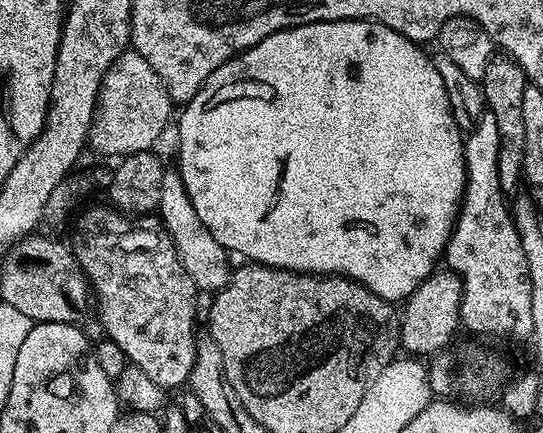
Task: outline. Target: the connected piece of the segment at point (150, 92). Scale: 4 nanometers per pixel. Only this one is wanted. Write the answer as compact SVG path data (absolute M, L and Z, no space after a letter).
M128 50L115 59L115 65L105 74L99 88L99 104L95 121L91 124L90 147L103 156L124 158L138 152L149 152L159 140L161 130L172 123L173 105L161 78L134 50Z

